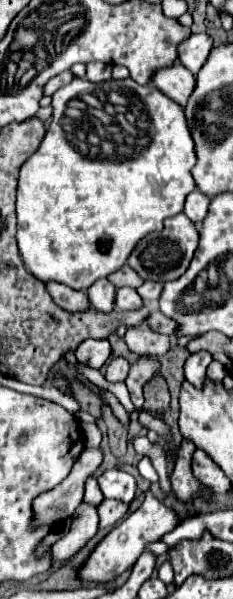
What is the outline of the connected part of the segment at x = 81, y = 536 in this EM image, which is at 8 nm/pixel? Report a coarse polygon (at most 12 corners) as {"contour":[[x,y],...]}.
{"contour":[[81,502],[70,532],[52,546],[54,560],[70,558],[98,530],[98,510]]}

